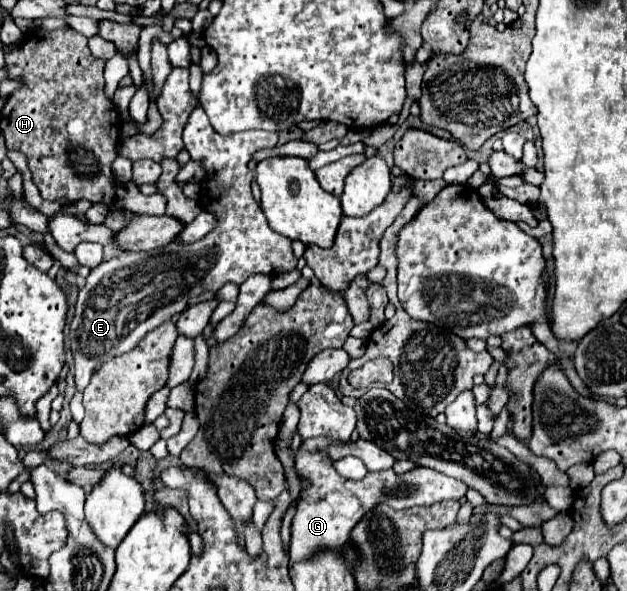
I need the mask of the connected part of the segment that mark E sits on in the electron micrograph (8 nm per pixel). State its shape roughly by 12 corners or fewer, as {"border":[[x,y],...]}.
{"border":[[195,107],[183,141],[219,213],[201,241],[91,269],[69,323],[77,389],[191,297],[297,267],[247,163],[277,133],[223,137]]}

